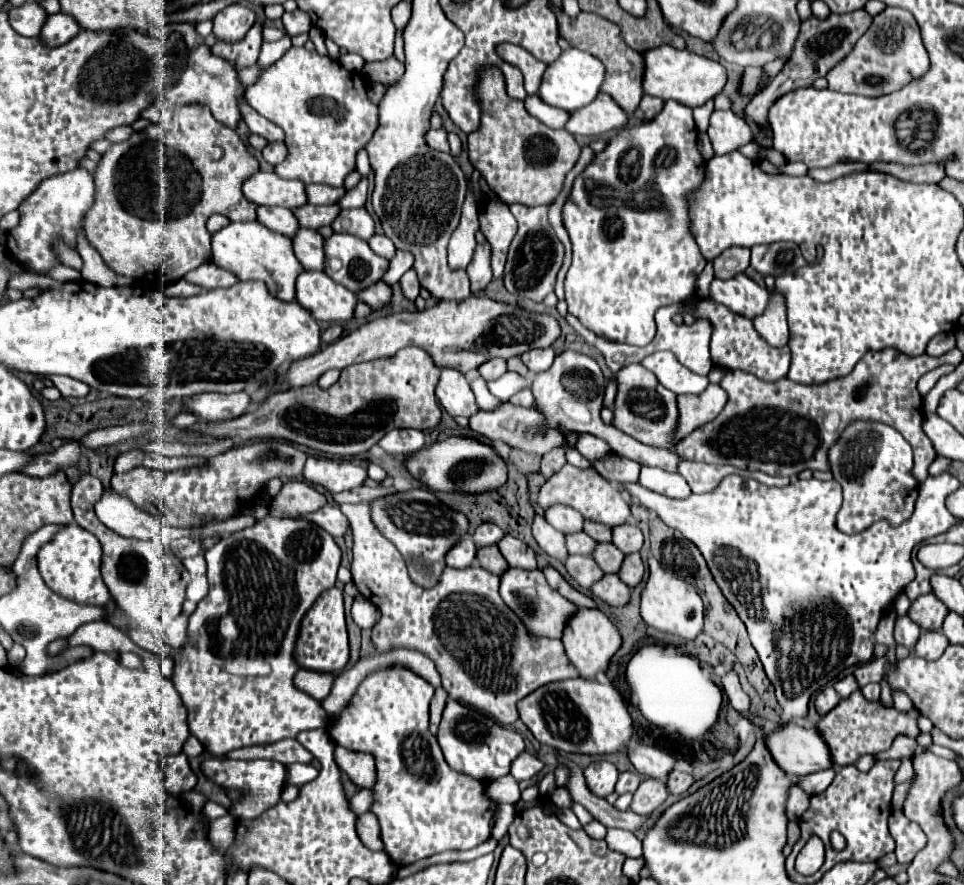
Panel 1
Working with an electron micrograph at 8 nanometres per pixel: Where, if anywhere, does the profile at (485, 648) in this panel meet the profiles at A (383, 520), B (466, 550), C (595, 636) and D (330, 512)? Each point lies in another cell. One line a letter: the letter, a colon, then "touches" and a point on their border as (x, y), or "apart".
A: touches (401, 554)
B: touches (460, 568)
C: touches (568, 657)
D: touches (345, 516)

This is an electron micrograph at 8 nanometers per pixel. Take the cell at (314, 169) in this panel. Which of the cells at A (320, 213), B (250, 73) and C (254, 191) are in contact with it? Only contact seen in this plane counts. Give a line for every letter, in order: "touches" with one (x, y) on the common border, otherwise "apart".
A: apart
B: touches (254, 81)
C: touches (289, 178)

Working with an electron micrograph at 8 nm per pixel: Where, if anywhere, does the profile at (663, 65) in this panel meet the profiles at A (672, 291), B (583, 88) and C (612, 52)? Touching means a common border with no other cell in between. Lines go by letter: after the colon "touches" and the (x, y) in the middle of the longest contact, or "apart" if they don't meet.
A: touches (680, 102)
B: apart
C: touches (643, 73)

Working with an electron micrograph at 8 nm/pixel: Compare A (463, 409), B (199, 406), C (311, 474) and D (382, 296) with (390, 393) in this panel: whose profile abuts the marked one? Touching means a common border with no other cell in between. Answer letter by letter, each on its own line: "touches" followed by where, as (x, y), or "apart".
A: touches (435, 388)
B: touches (227, 419)
C: touches (335, 456)
D: apart

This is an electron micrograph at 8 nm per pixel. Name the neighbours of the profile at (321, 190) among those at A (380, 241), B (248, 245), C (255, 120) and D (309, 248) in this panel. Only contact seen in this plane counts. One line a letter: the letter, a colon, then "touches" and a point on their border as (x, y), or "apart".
A: apart
B: apart
C: apart
D: apart

